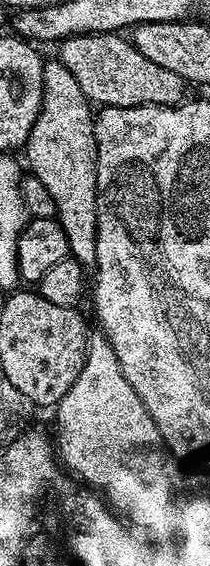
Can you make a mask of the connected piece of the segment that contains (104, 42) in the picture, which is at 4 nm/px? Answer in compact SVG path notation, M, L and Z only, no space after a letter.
M79 33L58 42L57 59L77 79L88 101L99 107L116 105L182 105L188 96L189 82L174 71L145 59L126 36L113 33Z

